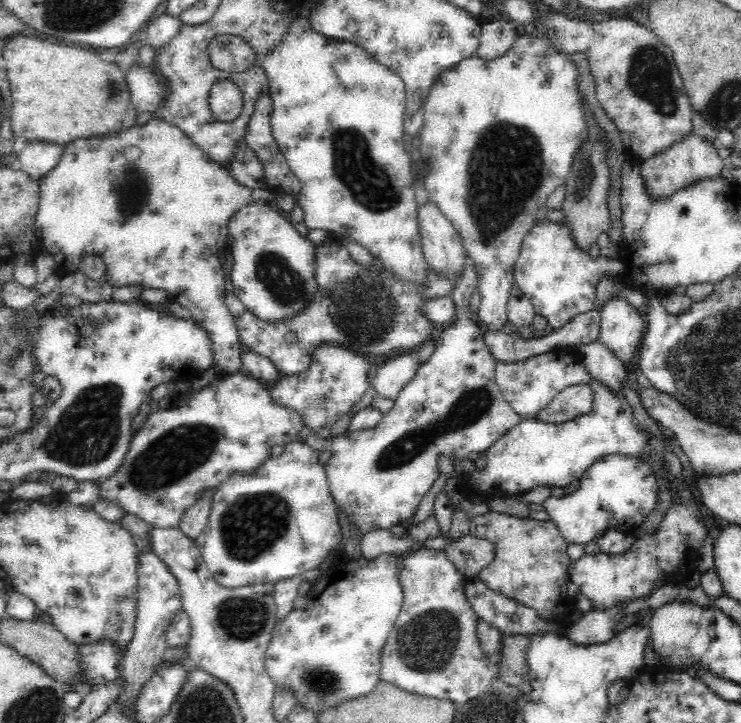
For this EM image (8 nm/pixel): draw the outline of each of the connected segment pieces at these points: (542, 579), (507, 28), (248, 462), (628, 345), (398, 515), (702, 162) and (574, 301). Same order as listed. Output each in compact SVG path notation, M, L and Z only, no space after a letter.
M495 511L469 517L469 521L470 535L484 539L496 547L494 561L480 570L476 579L496 594L531 608L542 620L558 620L565 624L576 608L574 598L568 594L566 587L571 559L558 527L550 520L521 518Z
M498 20L481 25L481 37L475 54L482 60L502 56L516 40L516 27L511 20Z
M239 371L227 375L217 375L208 385L198 389L195 393L191 391L190 396L184 396L180 398L180 404L176 407L170 406L167 409L157 410L154 409L149 417L142 423L142 428L138 429L136 436L132 442L130 442L130 448L128 448L128 454L124 460L124 464L113 474L113 478L110 480L102 480L97 482L100 492L100 501L110 501L117 504L120 508L123 508L126 513L133 514L152 526L152 528L179 528L180 520L182 520L182 514L199 500L199 495L203 492L206 493L209 489L218 489L234 472L254 472L262 465L266 460L271 457L271 448L276 445L284 447L286 444L291 444L298 440L299 433L304 427L302 422L302 414L296 412L292 408L286 408L277 403L270 394L268 387L254 377L250 377L247 373Z
M610 297L599 310L599 341L606 345L626 370L635 370L637 350L645 333L643 309L637 309L624 297Z
M466 256L466 262L464 262L464 272L458 277L456 286L450 292L450 296L453 298L454 306L456 309L455 317L447 324L445 329L439 332L438 340L434 344L434 352L429 356L429 359L420 365L420 368L414 374L414 378L410 379L410 382L402 388L402 390L396 395L394 399L394 405L387 414L383 414L381 422L374 429L365 431L348 432L348 434L340 435L336 437L330 445L330 451L332 457L325 465L325 473L329 483L329 490L332 500L334 500L334 506L337 510L344 510L348 516L350 516L350 522L354 526L358 526L358 530L364 534L364 532L373 531L376 529L390 529L395 524L406 523L406 521L417 511L418 505L424 499L424 496L432 489L434 482L436 482L441 472L439 469L439 457L457 458L460 460L470 459L470 454L484 453L488 451L492 445L495 444L503 435L506 435L515 425L519 424L522 420L518 417L518 414L512 410L512 407L504 399L498 383L496 383L495 366L497 364L496 359L492 356L489 348L485 345L483 340L483 333L478 329L478 326L472 321L472 314L468 308L471 306L470 300L472 293L477 290L478 286L478 272L474 262L469 256Z
M690 132L682 136L682 140L656 152L641 164L641 177L645 180L645 188L657 198L672 197L676 192L686 188L688 184L694 184L698 180L706 180L707 177L721 176L724 160L717 153L713 141L705 140L705 137Z
M549 220L535 225L520 245L522 248L520 248L520 254L518 254L512 270L513 282L530 299L535 314L544 316L547 324L552 326L554 331L566 326L574 316L594 310L599 280L602 277L614 276L615 278L621 268L621 263L617 259L592 259L588 252L578 248L568 227Z

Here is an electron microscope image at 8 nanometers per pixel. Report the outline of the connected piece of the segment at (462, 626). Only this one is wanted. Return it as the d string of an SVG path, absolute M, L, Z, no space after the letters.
M436 548L410 552L401 558L399 581L403 605L380 656L381 680L415 695L437 700L447 699L456 706L490 692L499 676L499 668L496 661L486 657L480 647L477 637L477 620L480 618L465 595L467 579L457 571L446 553Z

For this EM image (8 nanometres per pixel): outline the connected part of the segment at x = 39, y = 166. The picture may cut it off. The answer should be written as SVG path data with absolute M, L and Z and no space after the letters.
M26 142L20 152L19 160L21 170L26 175L33 177L34 180L42 180L42 177L60 160L62 147L56 144L46 144L46 142Z

